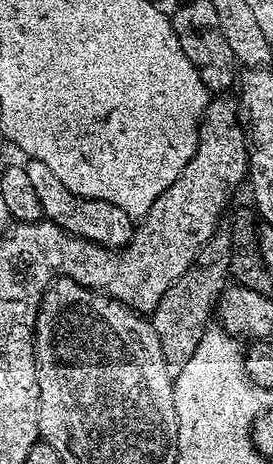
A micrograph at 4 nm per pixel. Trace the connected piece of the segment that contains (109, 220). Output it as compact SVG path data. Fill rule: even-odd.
M29 160L25 164L25 168L36 193L50 193L50 195L42 195L42 198L38 200L39 208L42 213L45 213L43 216L49 222L58 224L64 232L71 236L88 239L100 247L123 249L128 246L134 230L133 216L118 209L118 205L110 205L106 201L97 199L82 199L72 195L62 187L60 182L54 185L54 181L50 181L48 173L40 171L40 165L36 165L33 160ZM52 193L58 193L58 195L52 195Z

